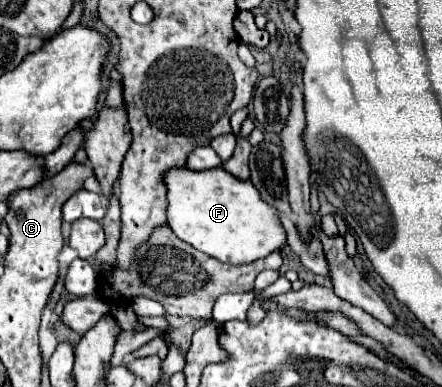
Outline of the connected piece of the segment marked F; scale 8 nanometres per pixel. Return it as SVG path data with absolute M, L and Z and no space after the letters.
M196 146L186 160L190 170L170 168L170 172L164 172L164 184L168 188L166 216L172 232L196 250L234 266L250 264L280 250L286 244L280 212L268 206L250 182L230 176L224 168L216 168L220 164L222 160L210 146Z

